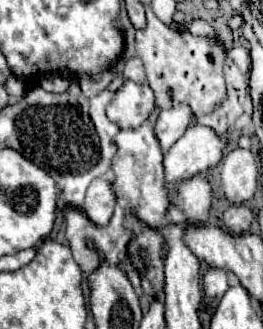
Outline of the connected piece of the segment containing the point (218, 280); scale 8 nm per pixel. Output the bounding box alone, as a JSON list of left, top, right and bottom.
[203,269,229,299]

